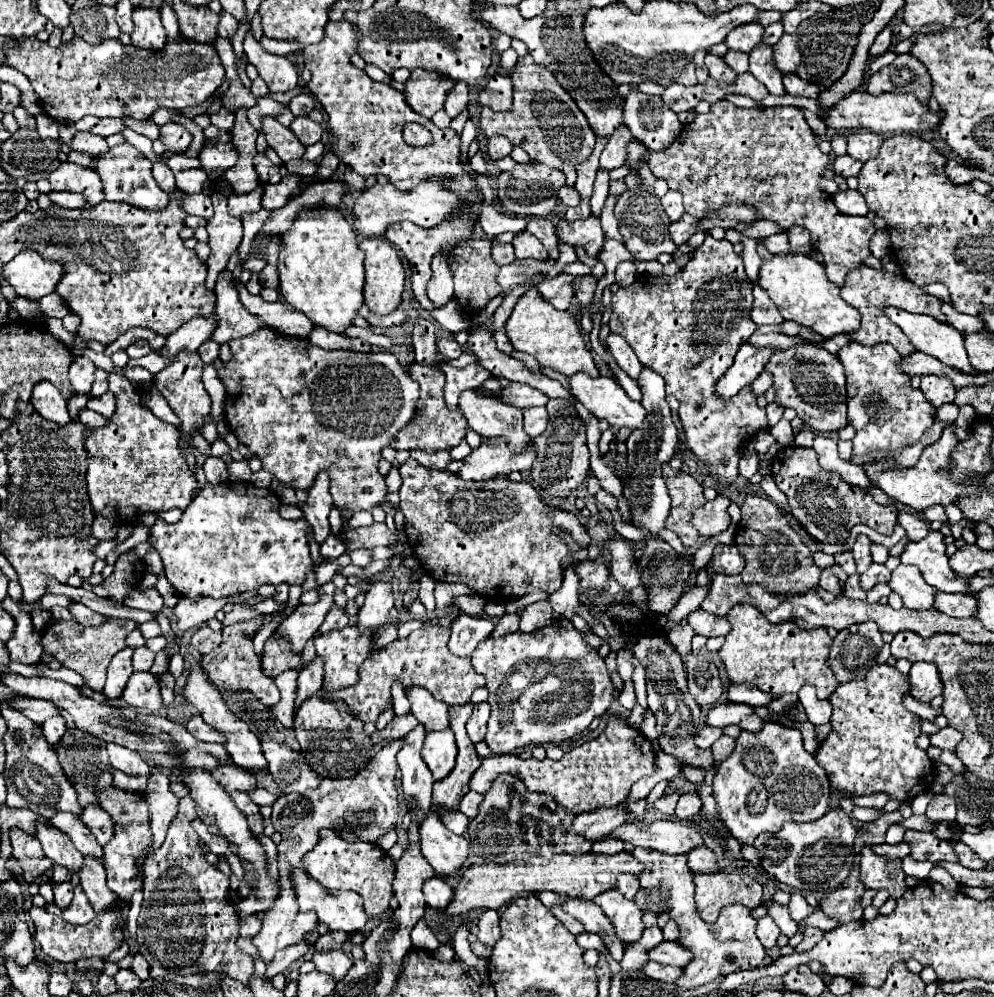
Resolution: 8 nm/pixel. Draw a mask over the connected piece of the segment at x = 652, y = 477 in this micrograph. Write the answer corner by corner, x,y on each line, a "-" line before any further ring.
645,368
637,380
643,392
643,408
649,412
645,426
641,430
633,430
633,434
627,438
627,470
621,476
623,480
623,496
631,510
631,524
637,528
645,528
649,532
661,532
665,530
665,520
671,512
671,498
665,486
665,480
661,476
661,466
667,464
677,448
677,428
673,424
673,416
669,410
669,404
665,400
665,382
663,378

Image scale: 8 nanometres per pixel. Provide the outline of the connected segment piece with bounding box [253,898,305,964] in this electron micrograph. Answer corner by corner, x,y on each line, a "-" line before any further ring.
277,898
275,906
263,914
263,928
253,938
253,946
265,964
273,960
275,952
305,938
305,934
297,934
297,904
293,908
295,910
289,910
289,906

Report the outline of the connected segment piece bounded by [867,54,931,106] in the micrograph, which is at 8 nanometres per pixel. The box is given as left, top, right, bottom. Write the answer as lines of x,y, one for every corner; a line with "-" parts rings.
899,54
893,64
881,68
867,80
867,92
911,92
923,106
927,106
931,98
931,76
915,56

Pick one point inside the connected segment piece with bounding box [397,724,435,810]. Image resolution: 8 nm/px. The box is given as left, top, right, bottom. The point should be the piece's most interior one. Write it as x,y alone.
416,778

